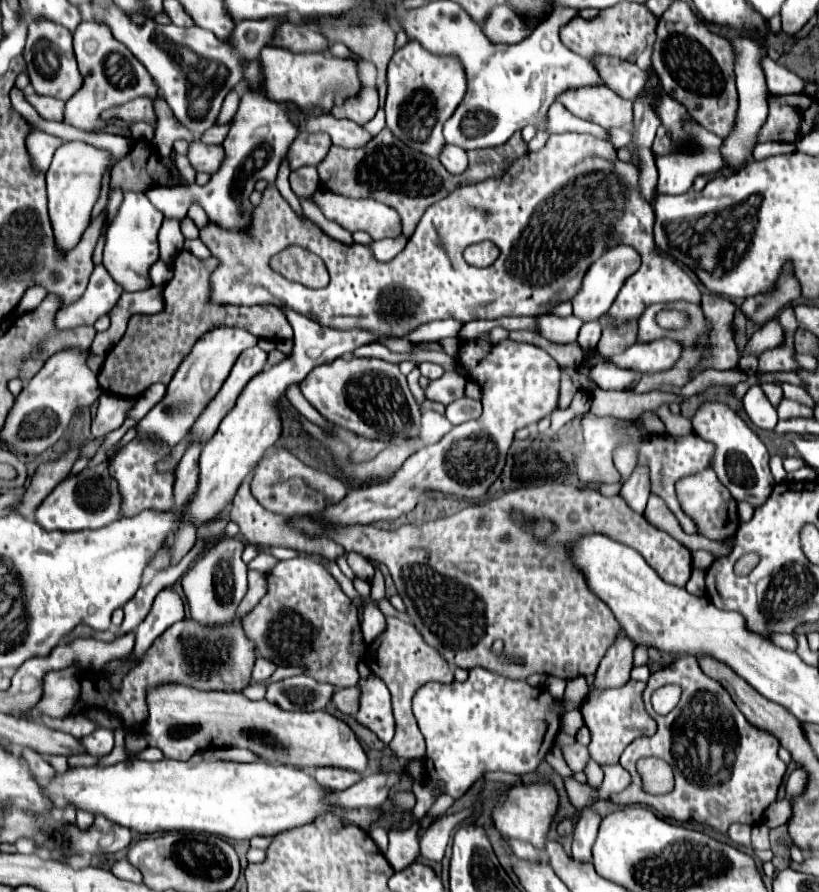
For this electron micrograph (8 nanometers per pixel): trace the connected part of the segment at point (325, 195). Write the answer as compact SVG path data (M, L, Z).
M318 189L312 195L312 201L326 219L340 223L352 233L366 231L374 239L384 239L398 237L402 231L400 215L392 207L374 199L350 199L326 189Z

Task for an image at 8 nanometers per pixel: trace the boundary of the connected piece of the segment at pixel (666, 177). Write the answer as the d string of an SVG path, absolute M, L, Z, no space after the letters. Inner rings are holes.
M718 151L704 153L670 153L656 157L658 187L660 195L682 195L686 193L698 175L710 175L722 169L726 161Z

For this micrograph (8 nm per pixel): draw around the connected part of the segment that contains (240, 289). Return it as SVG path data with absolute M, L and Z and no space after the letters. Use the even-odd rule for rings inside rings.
M576 133L552 135L546 147L542 147L540 151L530 151L518 161L514 161L514 165L504 173L502 179L490 179L480 181L478 185L458 187L446 199L430 205L430 209L426 209L426 213L422 215L414 235L408 239L404 251L386 263L376 261L368 245L344 245L332 239L316 223L298 215L280 195L276 185L268 185L262 191L262 203L252 211L246 231L228 231L212 221L200 229L200 239L212 251L212 255L220 259L218 269L212 273L210 299L220 305L272 303L302 313L304 317L320 323L322 327L339 330L360 328L376 335L404 337L416 327L436 319L454 317L468 323L474 319L544 315L560 303L560 289L568 283L568 279L582 273L582 267L588 267L606 249L624 243L632 245L640 253L641 266L624 283L610 309L599 318L602 327L606 327L608 323L618 325L626 319L638 319L642 311L652 303L670 303L678 299L700 303L700 291L694 281L676 263L672 263L668 255L655 252L652 235L654 209L640 195L638 177L638 167L634 163L622 163L608 141L604 143L592 135ZM480 241L492 241L500 249L498 259L484 269L468 265L462 257L468 245ZM290 245L308 249L324 261L330 273L330 283L324 289L308 289L300 283L284 279L270 269L270 257Z

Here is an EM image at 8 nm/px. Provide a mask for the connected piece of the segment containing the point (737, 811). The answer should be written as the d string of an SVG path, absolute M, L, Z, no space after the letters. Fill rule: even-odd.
M682 655L672 665L652 673L642 701L648 715L658 723L658 729L652 737L638 737L624 749L620 765L630 773L632 783L624 791L610 795L608 801L616 805L646 805L666 819L704 823L720 833L726 833L732 823L746 823L750 827L762 823L764 811L776 801L778 787L786 773L786 763L778 757L778 741L774 741L770 733L754 729L754 725L738 713L726 689L706 677L698 661L690 655ZM670 683L682 687L682 699L674 711L660 717L652 711L650 695ZM642 757L660 757L672 767L676 779L672 793L660 799L644 793L636 773L636 761Z

